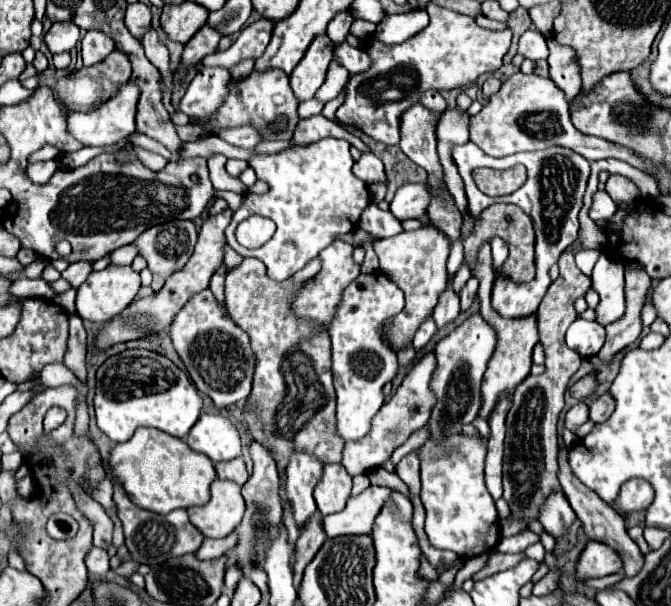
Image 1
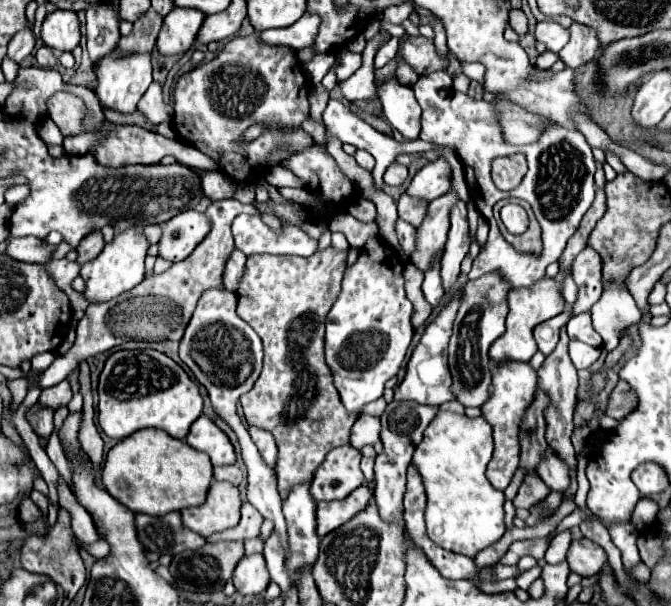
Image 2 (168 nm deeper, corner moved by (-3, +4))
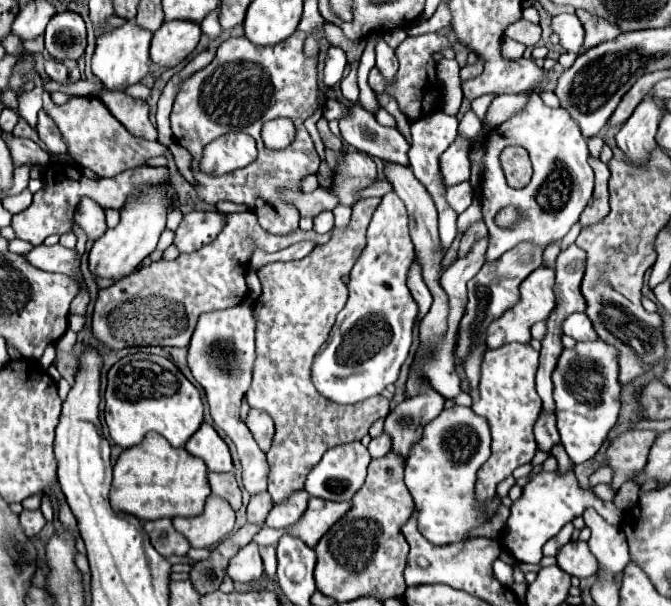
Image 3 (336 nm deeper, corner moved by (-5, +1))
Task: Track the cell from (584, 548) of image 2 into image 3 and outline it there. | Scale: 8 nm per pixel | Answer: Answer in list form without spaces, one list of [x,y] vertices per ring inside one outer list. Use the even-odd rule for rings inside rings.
[[[569,541],[567,545],[563,545],[557,551],[555,559],[557,559],[557,565],[565,573],[575,575],[579,579],[585,579],[585,577],[597,573],[595,555],[589,551],[589,547],[585,545],[585,541]]]

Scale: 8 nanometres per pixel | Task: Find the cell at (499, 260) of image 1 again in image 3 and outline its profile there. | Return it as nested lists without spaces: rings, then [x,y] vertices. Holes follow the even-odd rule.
[[[531,93],[527,107],[521,115],[511,117],[497,131],[489,133],[489,145],[485,151],[485,173],[483,173],[483,219],[489,227],[489,249],[487,261],[495,261],[505,251],[513,249],[519,241],[533,241],[539,247],[547,247],[551,241],[561,241],[571,225],[579,219],[581,211],[589,203],[593,195],[593,169],[587,163],[589,149],[585,137],[579,131],[579,125],[571,119],[571,115],[557,107],[547,107],[539,93]],[[507,145],[521,145],[529,151],[533,163],[531,183],[523,189],[511,189],[505,183],[505,175],[499,163],[499,155]],[[515,205],[521,219],[503,229],[495,225],[495,215],[507,207]]]

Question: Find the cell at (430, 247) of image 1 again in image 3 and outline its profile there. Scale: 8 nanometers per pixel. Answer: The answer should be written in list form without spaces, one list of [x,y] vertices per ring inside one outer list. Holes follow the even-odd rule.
[[[463,181],[459,185],[453,185],[447,189],[447,203],[457,211],[465,211],[469,205],[471,205],[471,199],[473,199],[473,187],[469,181]]]

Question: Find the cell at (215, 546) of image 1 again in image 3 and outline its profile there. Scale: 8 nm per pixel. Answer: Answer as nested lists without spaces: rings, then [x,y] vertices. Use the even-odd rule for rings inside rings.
[[[257,493],[255,497],[251,497],[249,505],[247,505],[247,521],[249,523],[265,523],[267,513],[271,511],[271,495],[269,493]]]

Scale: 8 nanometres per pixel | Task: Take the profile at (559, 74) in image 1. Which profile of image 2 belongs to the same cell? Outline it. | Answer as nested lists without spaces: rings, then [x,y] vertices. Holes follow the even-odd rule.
[[[577,22],[571,24],[569,32],[571,32],[571,38],[559,52],[559,58],[565,62],[565,66],[579,68],[579,66],[595,60],[597,48],[599,48],[595,32],[583,24],[577,24]]]

